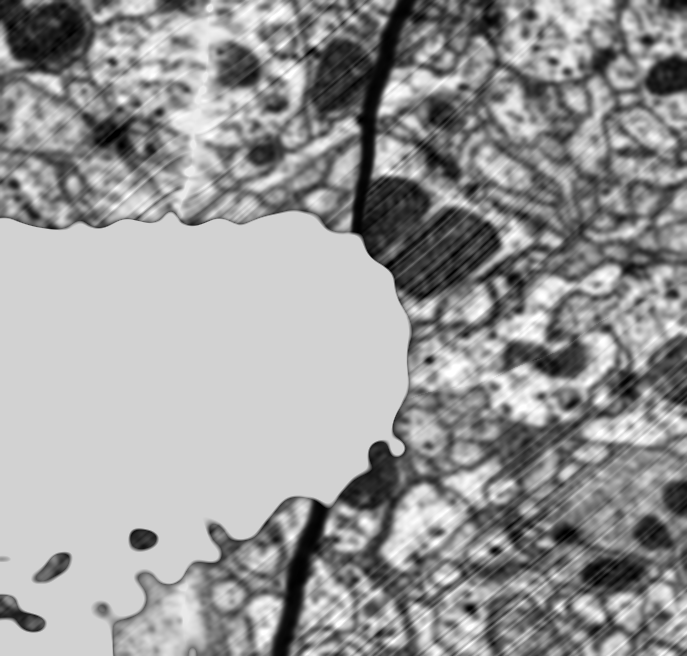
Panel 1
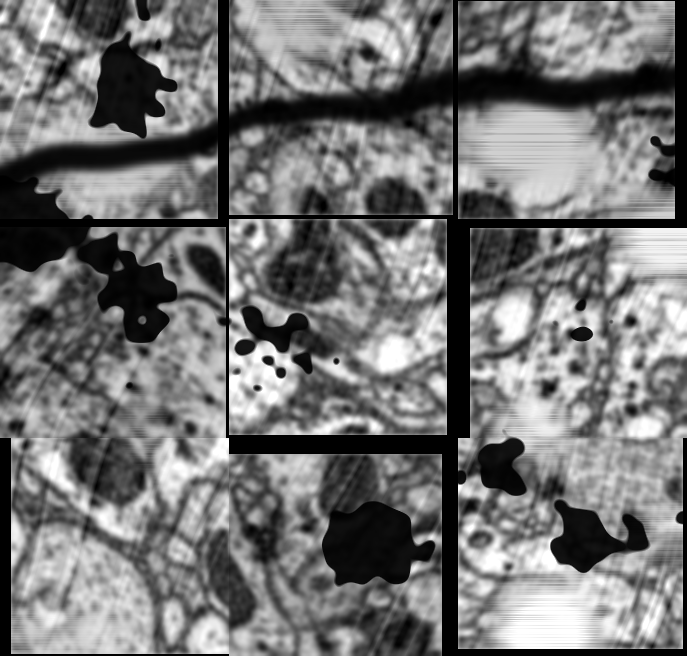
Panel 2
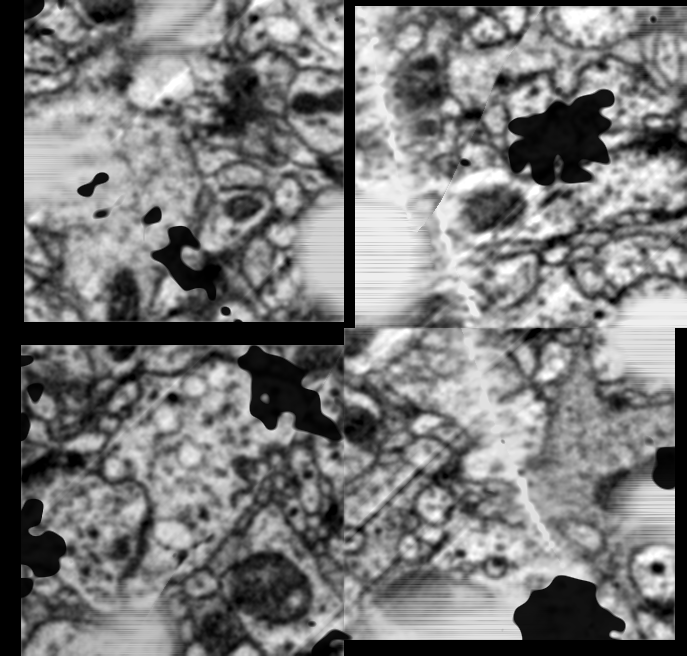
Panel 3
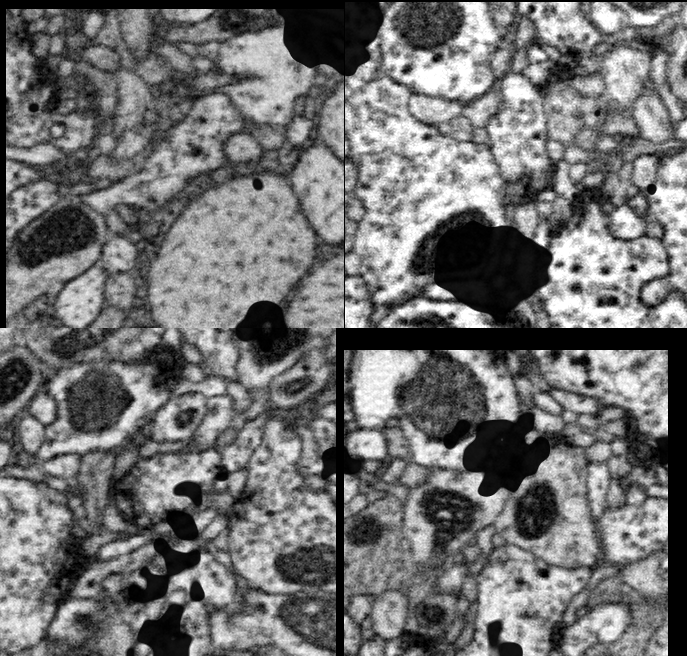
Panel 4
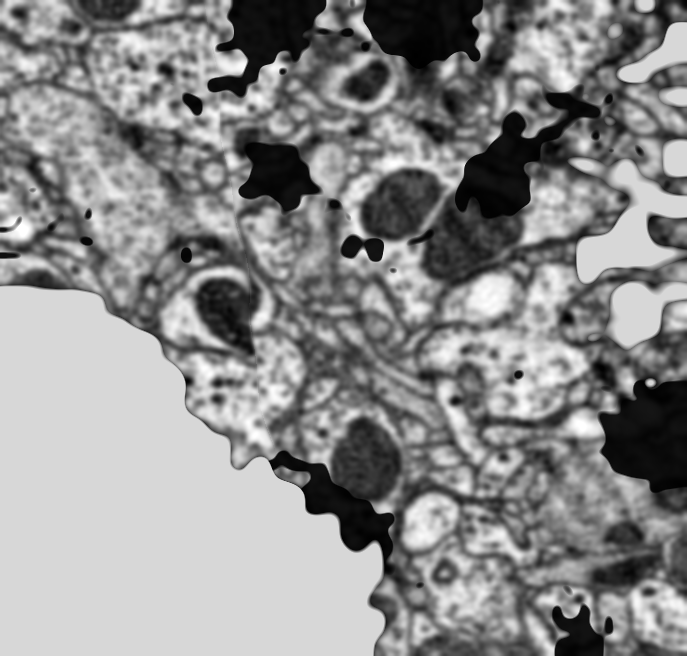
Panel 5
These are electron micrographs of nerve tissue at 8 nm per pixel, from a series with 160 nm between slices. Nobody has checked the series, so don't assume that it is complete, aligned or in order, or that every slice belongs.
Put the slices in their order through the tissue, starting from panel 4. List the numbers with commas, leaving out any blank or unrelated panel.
4, 1, 5, 2, 3

